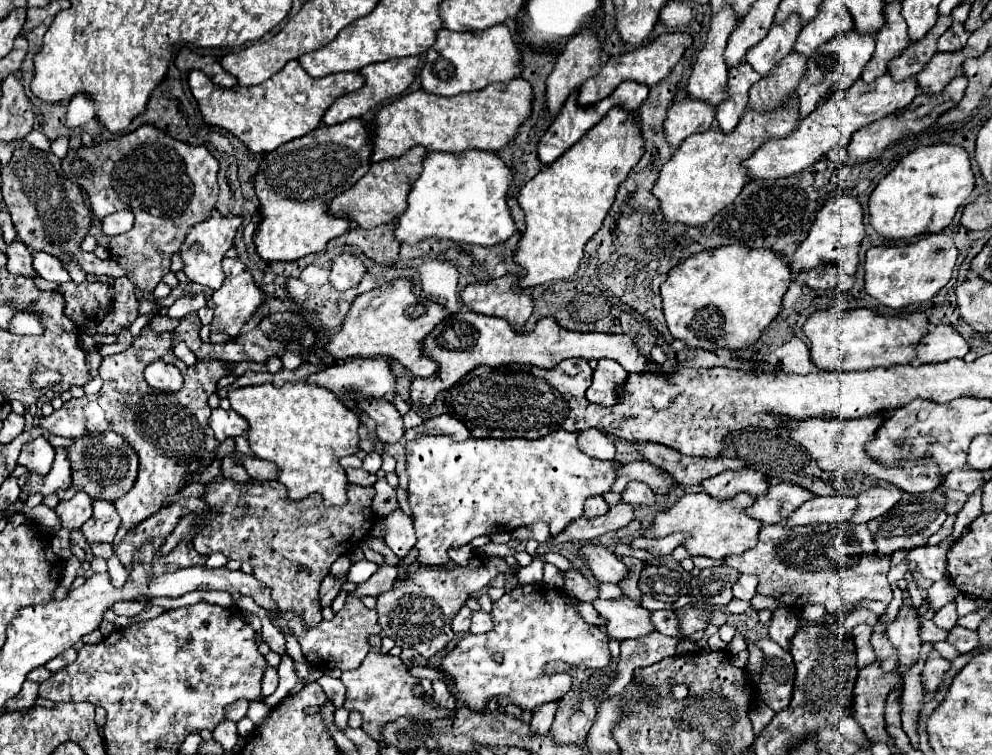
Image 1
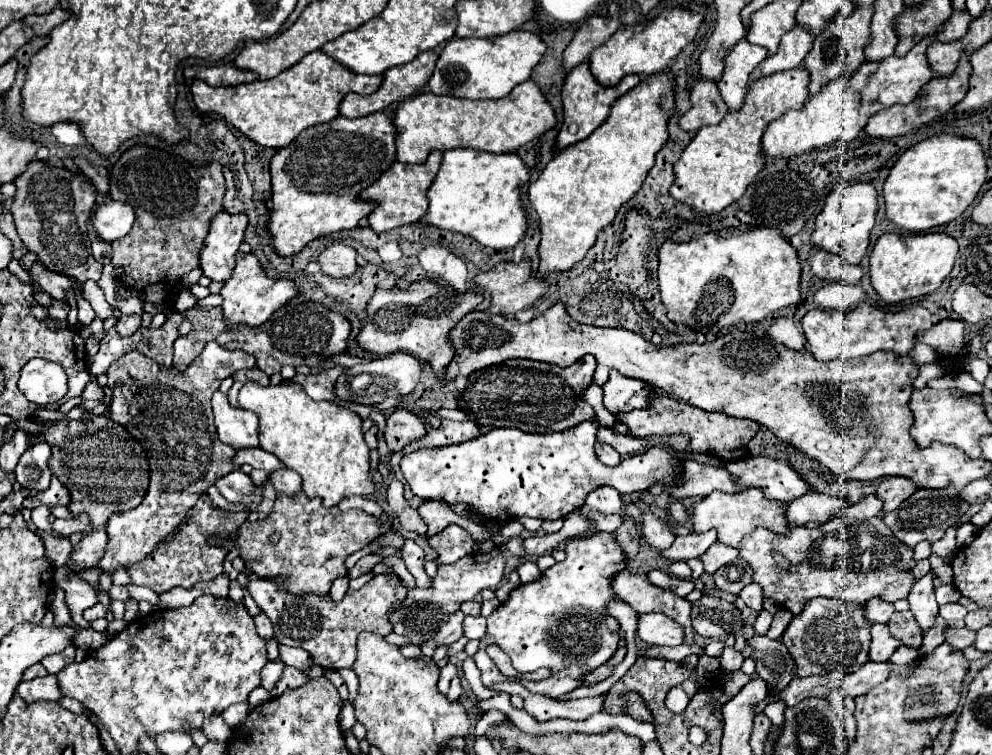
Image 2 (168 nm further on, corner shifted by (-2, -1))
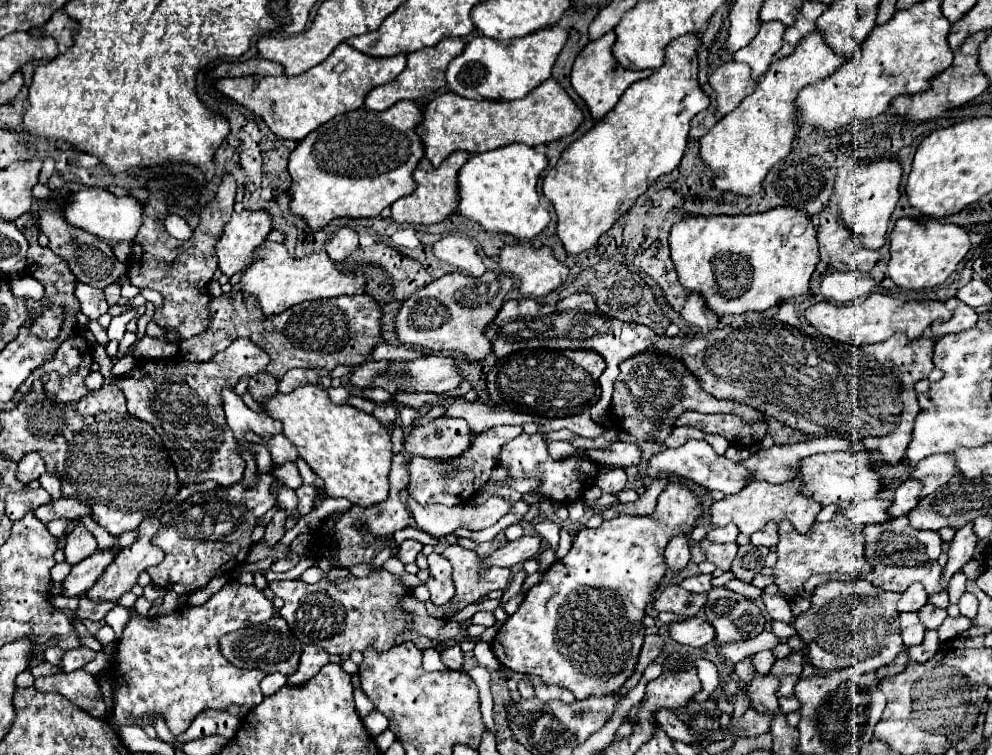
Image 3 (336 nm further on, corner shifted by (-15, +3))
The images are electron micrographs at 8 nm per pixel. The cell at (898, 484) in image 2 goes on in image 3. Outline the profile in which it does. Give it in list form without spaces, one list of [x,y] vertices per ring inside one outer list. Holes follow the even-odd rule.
[[[952,454],[928,456],[912,470],[912,478],[924,484],[922,496],[932,494],[938,486],[946,484],[954,474],[958,474],[958,468],[956,468],[956,460],[952,460]]]

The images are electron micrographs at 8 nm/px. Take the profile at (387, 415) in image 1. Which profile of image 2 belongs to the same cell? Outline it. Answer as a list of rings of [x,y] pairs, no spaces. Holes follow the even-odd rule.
[[[397,408],[387,416],[385,442],[391,452],[403,450],[405,444],[409,444],[415,438],[421,438],[423,434],[425,434],[425,424],[407,408]]]

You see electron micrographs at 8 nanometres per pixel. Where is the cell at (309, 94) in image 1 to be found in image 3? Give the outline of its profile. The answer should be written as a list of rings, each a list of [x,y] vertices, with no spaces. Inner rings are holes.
[[[340,44],[322,64],[300,76],[240,76],[220,78],[216,88],[240,102],[250,112],[264,118],[268,128],[286,140],[302,140],[316,126],[332,120],[338,114],[358,110],[364,104],[366,94],[386,82],[392,82],[406,68],[406,56],[390,56],[388,60],[376,60],[364,56],[348,44]]]

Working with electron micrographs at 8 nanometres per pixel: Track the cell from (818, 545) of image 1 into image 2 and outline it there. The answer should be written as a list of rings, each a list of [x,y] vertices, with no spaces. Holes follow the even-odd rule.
[[[831,518],[813,530],[807,526],[791,526],[789,534],[757,528],[739,544],[739,552],[751,564],[753,582],[761,584],[765,598],[775,600],[793,614],[801,614],[803,606],[817,596],[841,598],[853,604],[865,604],[871,598],[895,602],[905,598],[915,582],[907,574],[915,566],[913,550],[903,546],[881,518]],[[775,552],[789,562],[787,568],[779,568]]]

